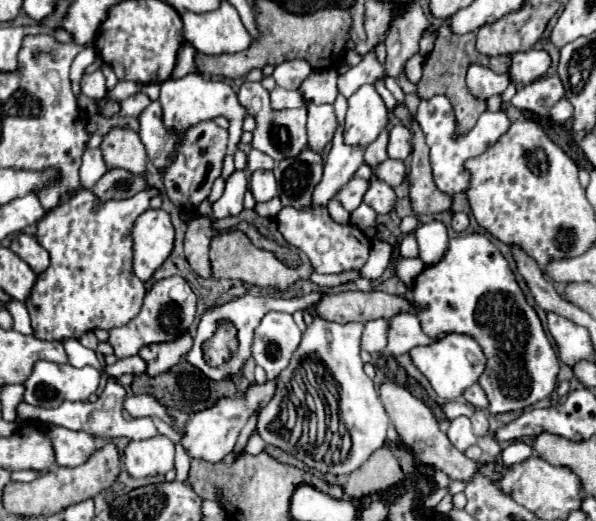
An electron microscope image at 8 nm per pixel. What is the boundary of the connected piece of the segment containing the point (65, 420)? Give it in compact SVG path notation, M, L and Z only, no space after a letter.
M108 376L108 386L104 388L104 392L100 394L100 398L96 402L64 402L60 404L58 408L36 408L36 406L30 406L26 402L20 402L18 404L18 418L16 422L20 420L40 420L40 422L52 422L52 424L58 424L58 426L64 426L64 428L70 428L70 430L84 430L92 436L100 436L100 438L116 438L116 436L126 436L130 440L146 440L146 438L152 438L158 434L152 418L134 418L134 420L126 420L122 416L122 404L124 404L124 394L126 390L112 378Z

